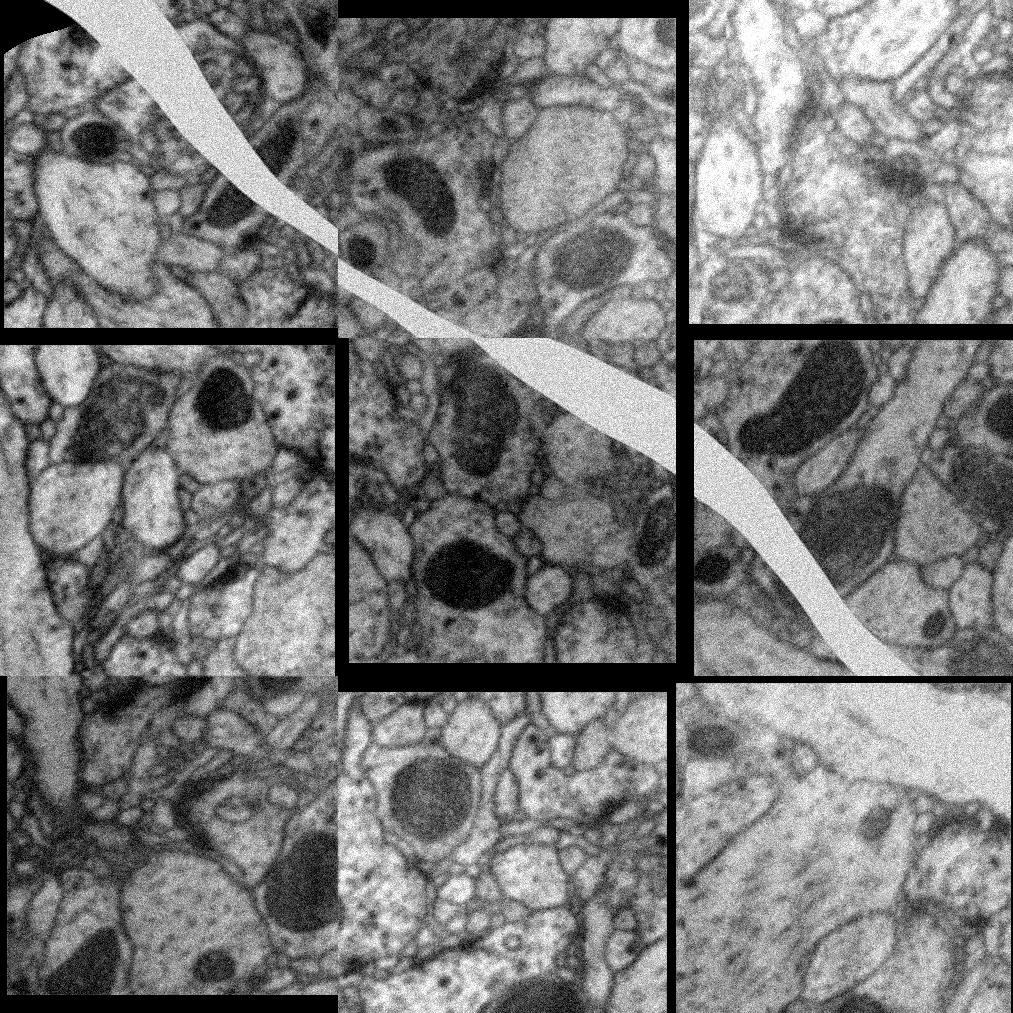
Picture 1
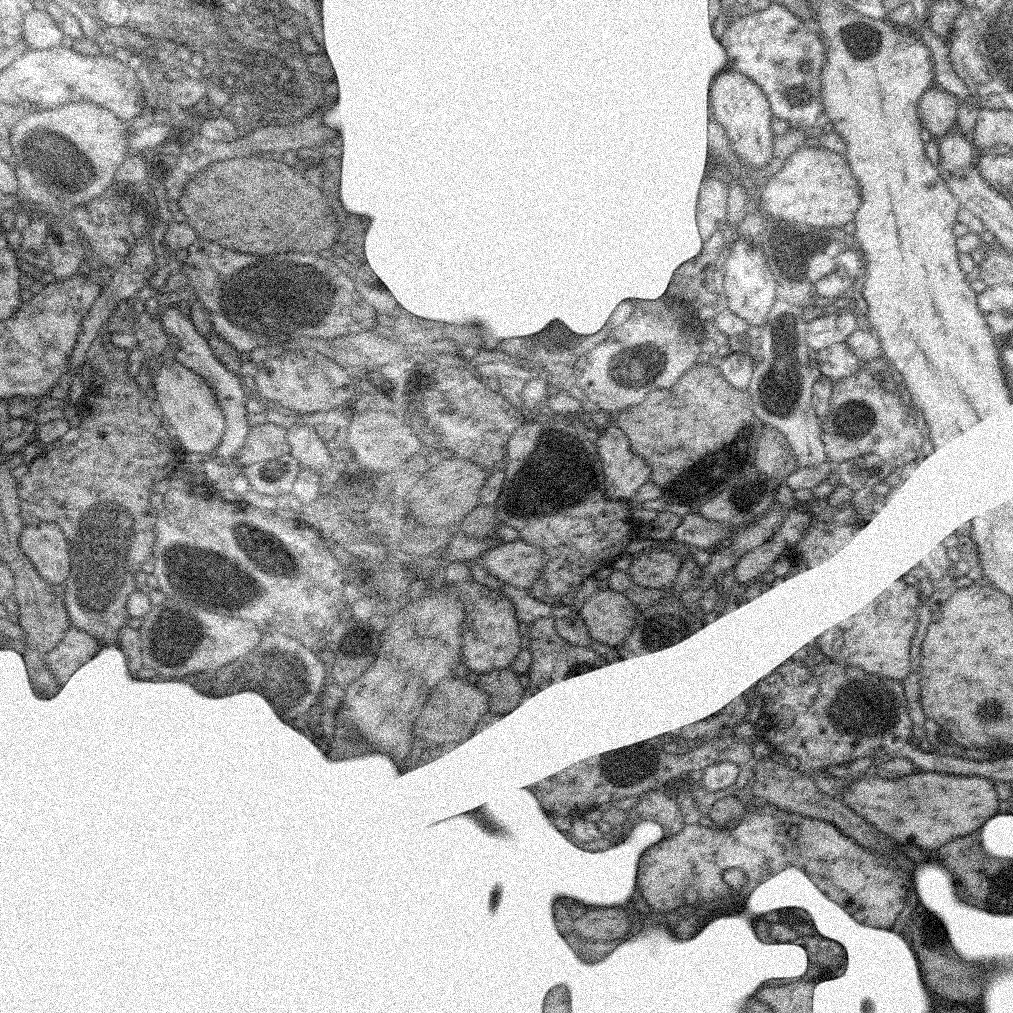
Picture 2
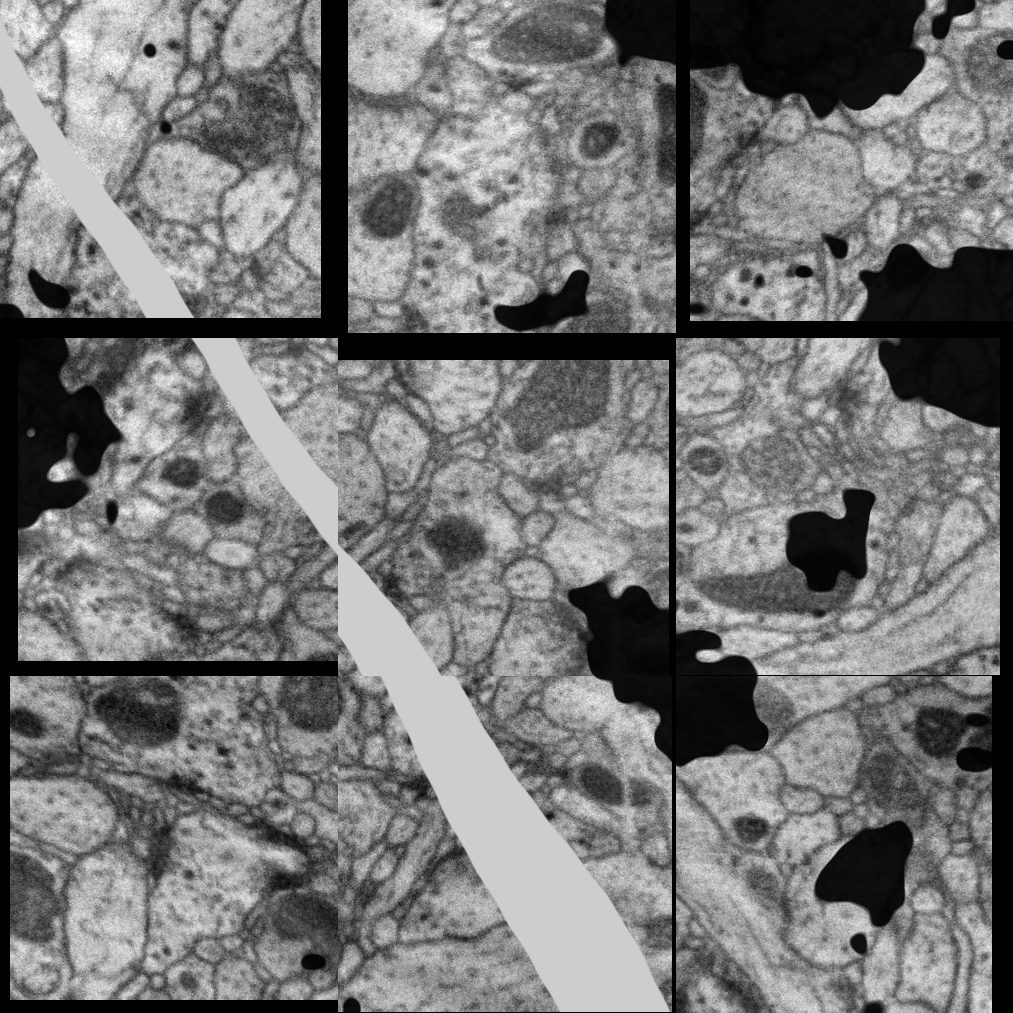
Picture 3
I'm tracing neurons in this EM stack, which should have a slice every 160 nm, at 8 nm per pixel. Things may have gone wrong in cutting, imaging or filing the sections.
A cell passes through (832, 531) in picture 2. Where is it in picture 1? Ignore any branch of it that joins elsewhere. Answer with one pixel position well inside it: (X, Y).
(253, 843)

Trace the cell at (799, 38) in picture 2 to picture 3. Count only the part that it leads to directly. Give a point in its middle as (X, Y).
(207, 16)

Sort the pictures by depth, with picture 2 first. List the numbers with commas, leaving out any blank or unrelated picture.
2, 1, 3

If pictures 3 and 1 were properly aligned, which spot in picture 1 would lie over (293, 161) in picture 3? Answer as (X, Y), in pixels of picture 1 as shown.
(160, 417)

